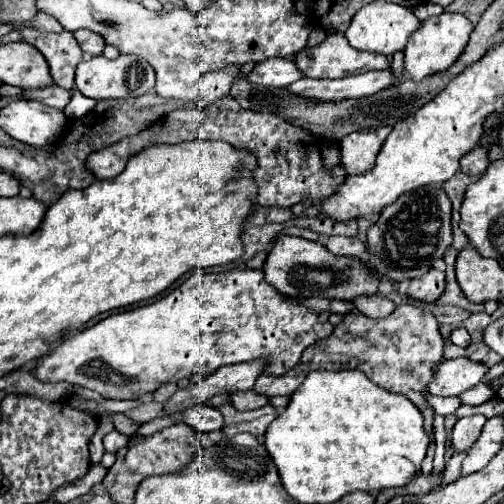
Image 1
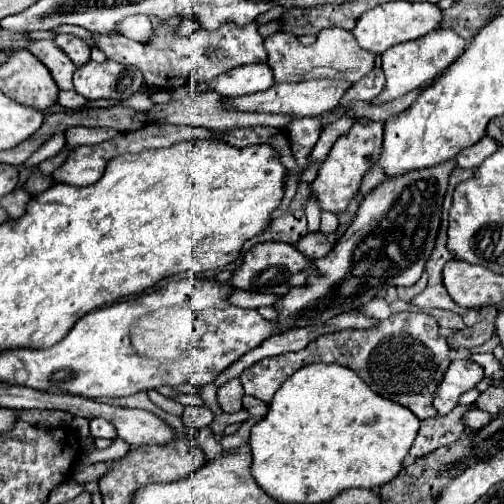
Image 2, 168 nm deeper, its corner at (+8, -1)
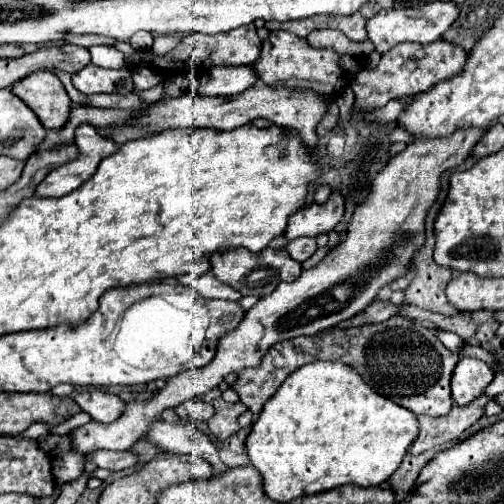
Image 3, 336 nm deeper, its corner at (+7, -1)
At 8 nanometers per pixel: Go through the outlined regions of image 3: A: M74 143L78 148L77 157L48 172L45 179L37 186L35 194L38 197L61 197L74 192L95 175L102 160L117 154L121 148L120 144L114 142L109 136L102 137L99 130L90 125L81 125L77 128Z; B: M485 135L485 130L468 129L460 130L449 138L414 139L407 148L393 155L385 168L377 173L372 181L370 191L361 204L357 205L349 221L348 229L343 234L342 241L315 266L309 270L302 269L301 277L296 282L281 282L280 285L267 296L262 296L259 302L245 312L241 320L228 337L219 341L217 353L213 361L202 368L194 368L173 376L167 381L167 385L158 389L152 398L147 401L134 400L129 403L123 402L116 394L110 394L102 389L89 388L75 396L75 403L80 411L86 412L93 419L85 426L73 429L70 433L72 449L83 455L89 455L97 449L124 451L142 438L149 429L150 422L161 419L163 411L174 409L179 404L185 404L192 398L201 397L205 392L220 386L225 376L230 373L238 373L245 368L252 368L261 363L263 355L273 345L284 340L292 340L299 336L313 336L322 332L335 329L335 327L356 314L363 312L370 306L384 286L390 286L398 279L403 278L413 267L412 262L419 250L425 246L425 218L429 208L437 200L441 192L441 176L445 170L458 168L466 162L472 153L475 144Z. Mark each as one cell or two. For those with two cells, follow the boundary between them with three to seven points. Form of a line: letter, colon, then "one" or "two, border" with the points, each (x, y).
A: one
B: two, border (127, 403), (123, 413), (111, 423), (102, 424), (93, 420)

